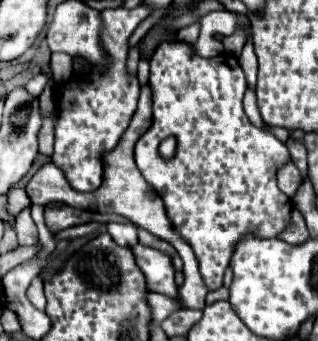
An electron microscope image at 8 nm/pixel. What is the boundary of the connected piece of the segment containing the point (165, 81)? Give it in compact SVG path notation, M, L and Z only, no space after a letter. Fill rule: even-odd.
M162 42L150 60L150 88L154 118L148 132L136 142L136 166L162 198L172 228L192 246L206 288L222 288L230 254L244 232L256 232L272 238L280 236L288 228L292 218L292 202L278 188L276 176L282 166L292 162L290 152L276 136L250 124L242 106L246 76L238 64L238 58L230 52L216 58L202 58L188 42ZM164 134L176 136L178 142L176 156L172 160L164 160L158 154L158 144L164 140Z

